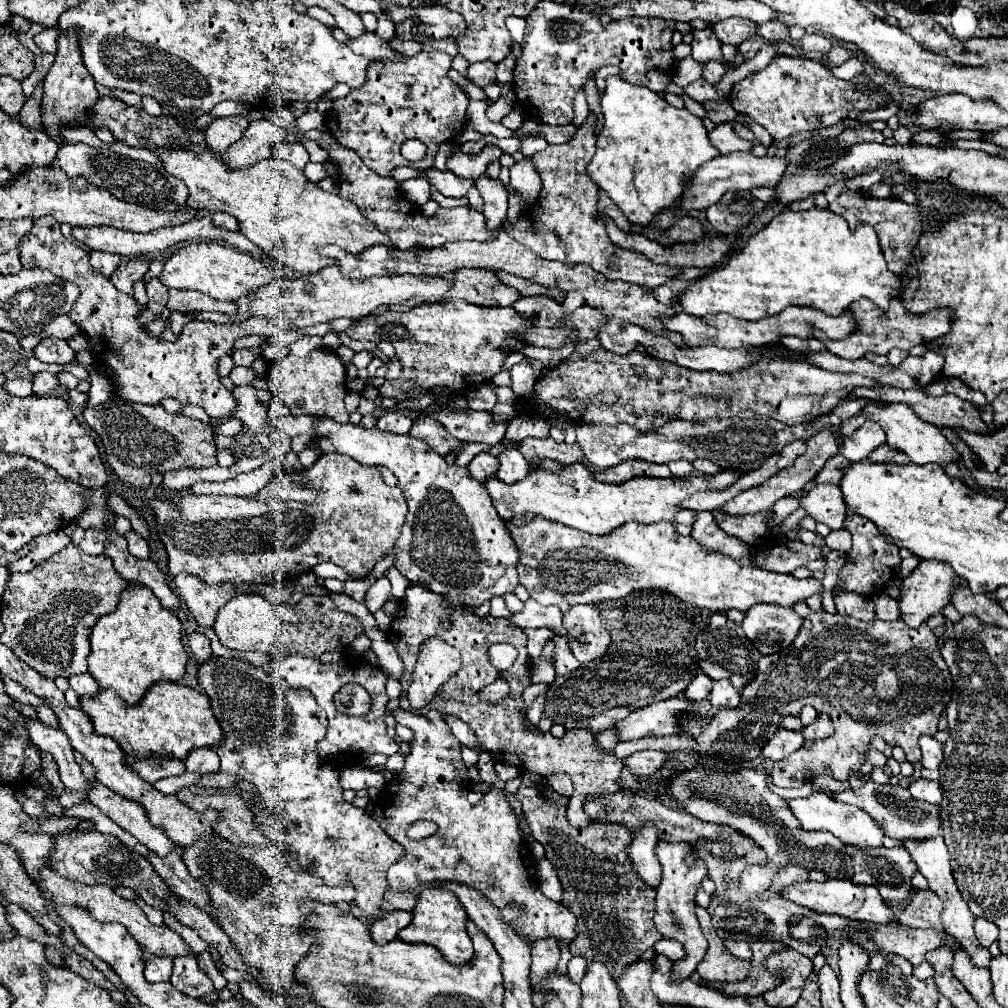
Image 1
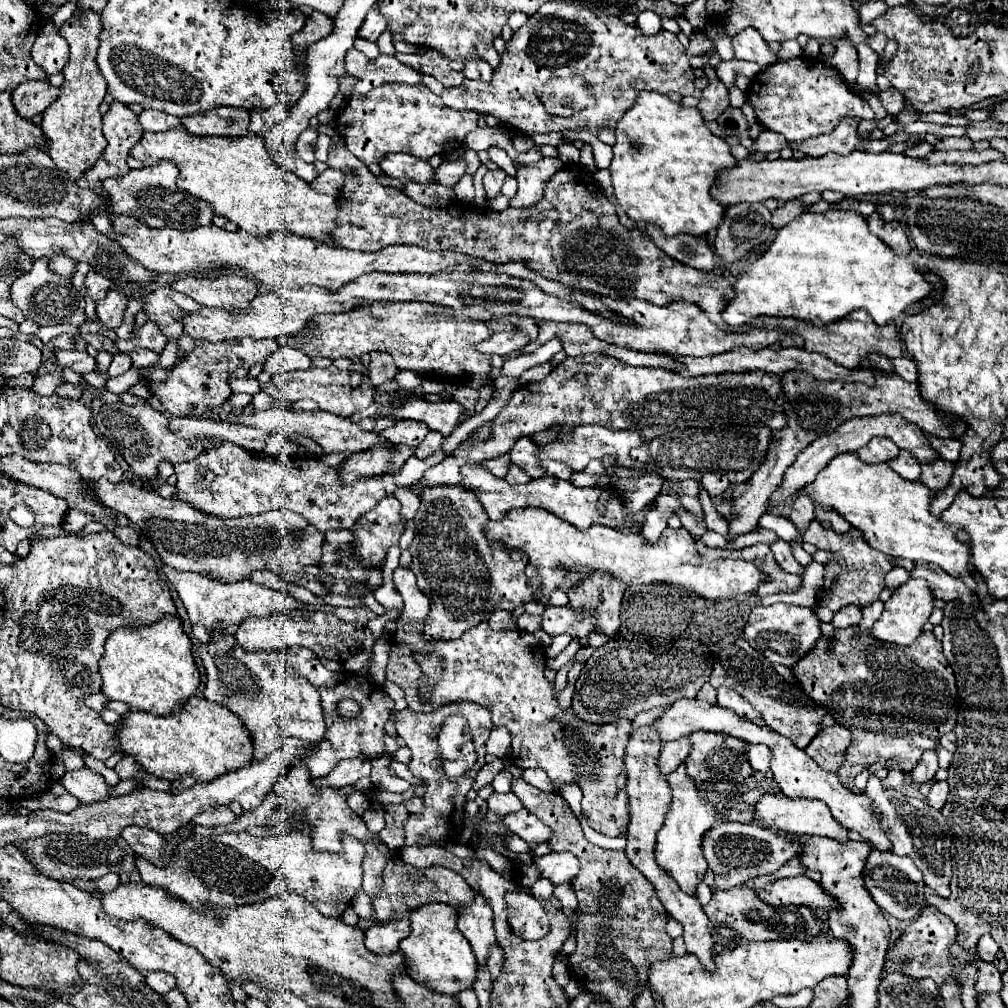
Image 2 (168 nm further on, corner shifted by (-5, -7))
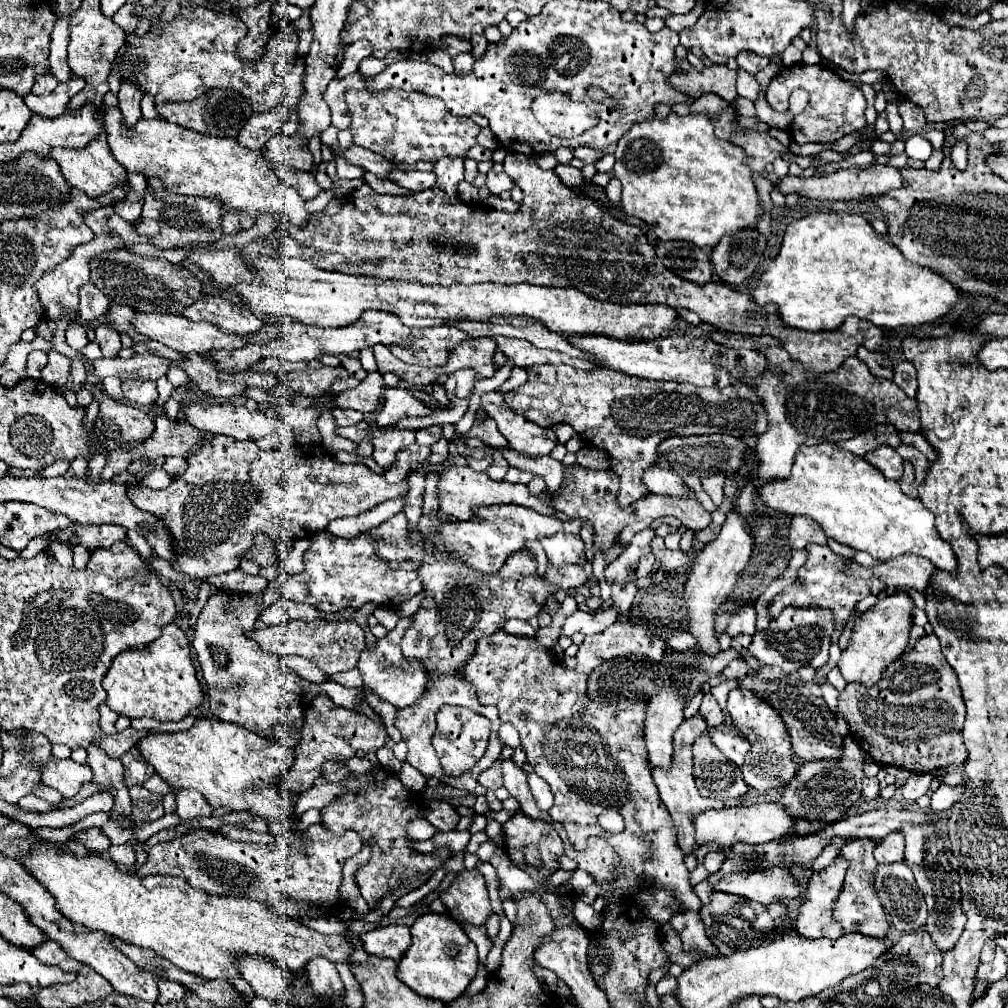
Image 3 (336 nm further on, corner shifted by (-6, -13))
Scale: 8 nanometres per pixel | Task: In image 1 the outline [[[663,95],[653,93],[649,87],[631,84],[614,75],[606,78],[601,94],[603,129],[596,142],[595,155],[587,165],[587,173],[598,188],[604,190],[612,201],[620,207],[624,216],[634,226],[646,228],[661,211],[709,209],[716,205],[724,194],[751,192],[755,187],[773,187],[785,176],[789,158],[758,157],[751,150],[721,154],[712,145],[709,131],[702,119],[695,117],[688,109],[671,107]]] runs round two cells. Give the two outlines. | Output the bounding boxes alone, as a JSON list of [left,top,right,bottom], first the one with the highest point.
[[587,75,721,229],[679,150,789,213]]

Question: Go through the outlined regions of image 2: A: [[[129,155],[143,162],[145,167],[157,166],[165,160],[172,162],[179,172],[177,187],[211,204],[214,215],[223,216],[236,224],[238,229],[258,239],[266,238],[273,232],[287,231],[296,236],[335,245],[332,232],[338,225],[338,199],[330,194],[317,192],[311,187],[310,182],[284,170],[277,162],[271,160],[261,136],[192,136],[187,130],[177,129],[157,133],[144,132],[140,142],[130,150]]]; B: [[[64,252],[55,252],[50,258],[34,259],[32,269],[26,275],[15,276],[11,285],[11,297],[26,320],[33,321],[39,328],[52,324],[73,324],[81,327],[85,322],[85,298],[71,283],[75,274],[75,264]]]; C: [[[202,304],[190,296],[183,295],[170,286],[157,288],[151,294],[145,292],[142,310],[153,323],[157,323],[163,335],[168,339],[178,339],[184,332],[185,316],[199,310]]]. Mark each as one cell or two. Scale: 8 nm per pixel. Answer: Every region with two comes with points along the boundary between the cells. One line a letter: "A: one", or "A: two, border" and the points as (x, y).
A: one
B: two, border (48, 259), (47, 266), (52, 271), (70, 279)
C: one

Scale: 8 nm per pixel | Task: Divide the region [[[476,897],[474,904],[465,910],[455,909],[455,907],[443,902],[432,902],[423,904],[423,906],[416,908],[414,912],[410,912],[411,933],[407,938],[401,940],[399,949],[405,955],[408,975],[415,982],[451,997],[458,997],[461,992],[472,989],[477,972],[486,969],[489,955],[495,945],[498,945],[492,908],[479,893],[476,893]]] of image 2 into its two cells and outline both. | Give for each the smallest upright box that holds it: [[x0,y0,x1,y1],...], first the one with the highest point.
[[457,893,498,970],[399,904,479,997]]

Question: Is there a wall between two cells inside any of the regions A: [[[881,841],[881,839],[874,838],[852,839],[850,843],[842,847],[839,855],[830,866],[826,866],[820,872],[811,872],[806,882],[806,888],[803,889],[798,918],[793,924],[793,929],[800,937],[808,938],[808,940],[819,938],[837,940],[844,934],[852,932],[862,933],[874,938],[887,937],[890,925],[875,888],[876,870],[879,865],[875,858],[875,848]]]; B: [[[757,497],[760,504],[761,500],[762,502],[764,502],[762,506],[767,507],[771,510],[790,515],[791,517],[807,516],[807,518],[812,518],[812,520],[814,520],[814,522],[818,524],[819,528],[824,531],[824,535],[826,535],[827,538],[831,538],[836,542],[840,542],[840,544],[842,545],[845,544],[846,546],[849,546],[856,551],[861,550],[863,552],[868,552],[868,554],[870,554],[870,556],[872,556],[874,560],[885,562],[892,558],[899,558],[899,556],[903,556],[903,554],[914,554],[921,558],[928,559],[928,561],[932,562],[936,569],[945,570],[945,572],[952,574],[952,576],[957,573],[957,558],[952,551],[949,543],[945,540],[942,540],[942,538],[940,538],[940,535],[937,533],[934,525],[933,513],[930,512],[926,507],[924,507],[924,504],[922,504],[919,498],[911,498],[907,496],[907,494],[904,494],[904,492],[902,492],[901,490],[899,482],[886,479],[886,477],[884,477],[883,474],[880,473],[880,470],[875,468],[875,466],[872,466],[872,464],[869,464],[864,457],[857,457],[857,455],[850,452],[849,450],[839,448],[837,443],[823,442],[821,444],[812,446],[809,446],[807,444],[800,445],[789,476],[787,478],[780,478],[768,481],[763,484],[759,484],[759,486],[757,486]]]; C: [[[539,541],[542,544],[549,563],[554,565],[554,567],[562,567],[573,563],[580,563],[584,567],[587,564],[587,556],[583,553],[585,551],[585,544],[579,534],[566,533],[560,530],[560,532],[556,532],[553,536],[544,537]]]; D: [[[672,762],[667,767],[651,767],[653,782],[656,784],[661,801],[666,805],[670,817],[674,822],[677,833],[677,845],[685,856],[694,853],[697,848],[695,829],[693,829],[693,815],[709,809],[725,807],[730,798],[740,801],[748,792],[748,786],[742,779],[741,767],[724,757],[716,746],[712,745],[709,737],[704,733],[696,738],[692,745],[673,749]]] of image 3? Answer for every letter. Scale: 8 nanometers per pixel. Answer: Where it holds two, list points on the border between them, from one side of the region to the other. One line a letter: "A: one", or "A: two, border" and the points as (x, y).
A: two, border (839, 855), (846, 860), (848, 865), (841, 891), (832, 907), (832, 916), (847, 932)
B: one
C: one
D: two, border (691, 745), (692, 775), (697, 790), (703, 797), (718, 799), (726, 804)

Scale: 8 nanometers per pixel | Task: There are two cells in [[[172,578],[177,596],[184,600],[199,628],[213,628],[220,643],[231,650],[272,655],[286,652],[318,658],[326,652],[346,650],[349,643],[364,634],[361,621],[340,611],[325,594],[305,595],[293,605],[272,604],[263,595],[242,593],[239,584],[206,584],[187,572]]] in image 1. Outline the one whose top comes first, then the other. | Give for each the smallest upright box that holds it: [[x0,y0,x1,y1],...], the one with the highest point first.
[[172,572,242,628],[213,593,364,658]]

